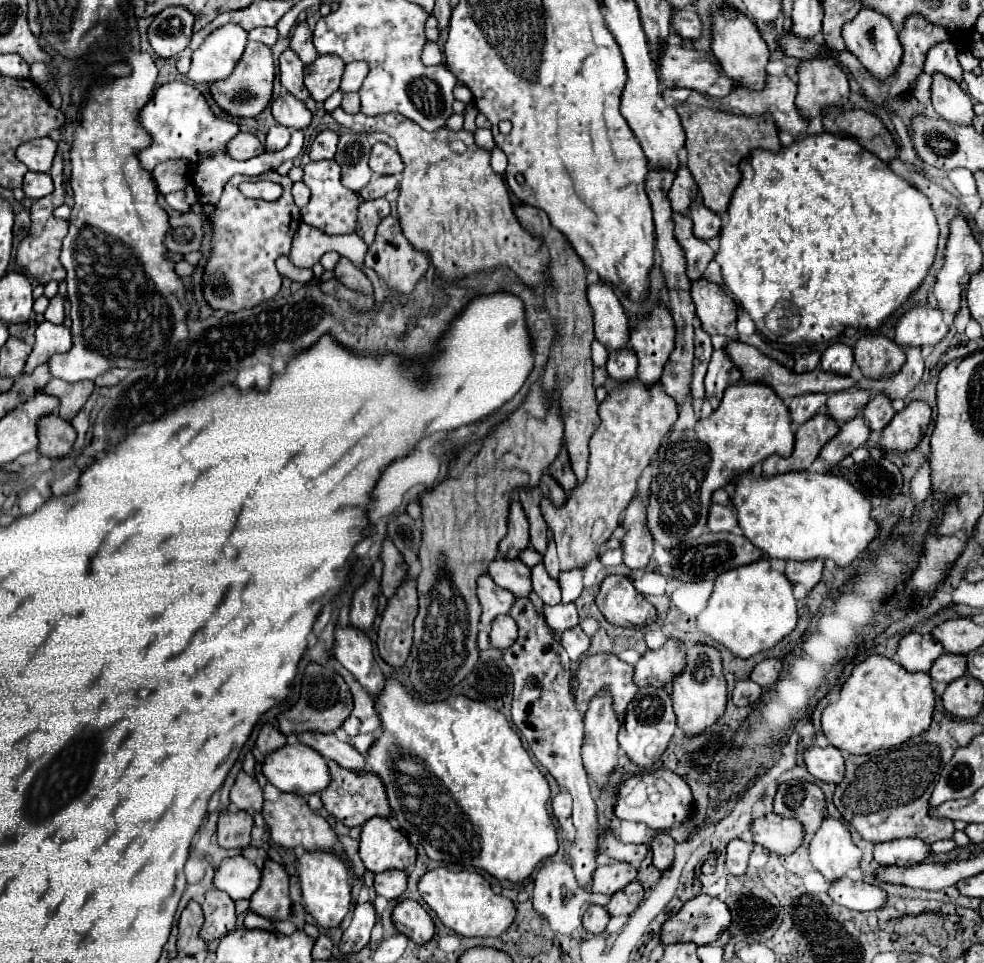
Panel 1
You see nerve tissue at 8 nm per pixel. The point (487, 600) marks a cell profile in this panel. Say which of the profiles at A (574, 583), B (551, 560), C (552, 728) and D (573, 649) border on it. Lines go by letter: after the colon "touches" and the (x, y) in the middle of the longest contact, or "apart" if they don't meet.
A: apart
B: apart
C: touches (511, 605)
D: apart

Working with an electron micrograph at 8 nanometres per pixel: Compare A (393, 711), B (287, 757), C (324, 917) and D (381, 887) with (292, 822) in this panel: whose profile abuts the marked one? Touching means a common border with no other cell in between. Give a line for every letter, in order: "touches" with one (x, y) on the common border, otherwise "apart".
A: apart
B: touches (294, 792)
C: touches (320, 849)
D: apart

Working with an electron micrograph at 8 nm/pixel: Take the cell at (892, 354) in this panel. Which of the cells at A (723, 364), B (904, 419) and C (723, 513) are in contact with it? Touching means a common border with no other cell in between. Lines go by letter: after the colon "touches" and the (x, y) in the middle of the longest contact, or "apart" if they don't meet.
A: apart
B: apart
C: apart

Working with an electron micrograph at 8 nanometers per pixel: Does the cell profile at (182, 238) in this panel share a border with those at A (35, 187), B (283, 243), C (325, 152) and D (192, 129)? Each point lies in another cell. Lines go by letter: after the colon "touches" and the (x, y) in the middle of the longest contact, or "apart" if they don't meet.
A: apart
B: touches (212, 214)
C: apart
D: touches (205, 204)

